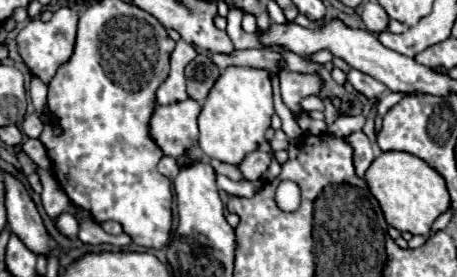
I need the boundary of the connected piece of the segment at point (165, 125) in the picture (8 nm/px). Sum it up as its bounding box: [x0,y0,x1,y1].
[151,100,203,158]

